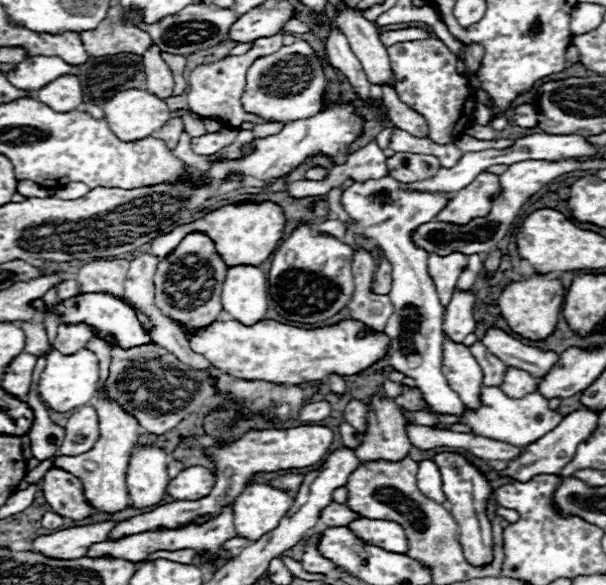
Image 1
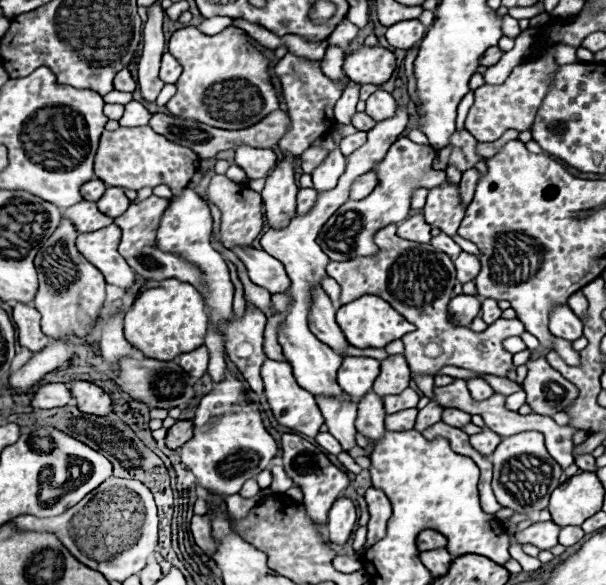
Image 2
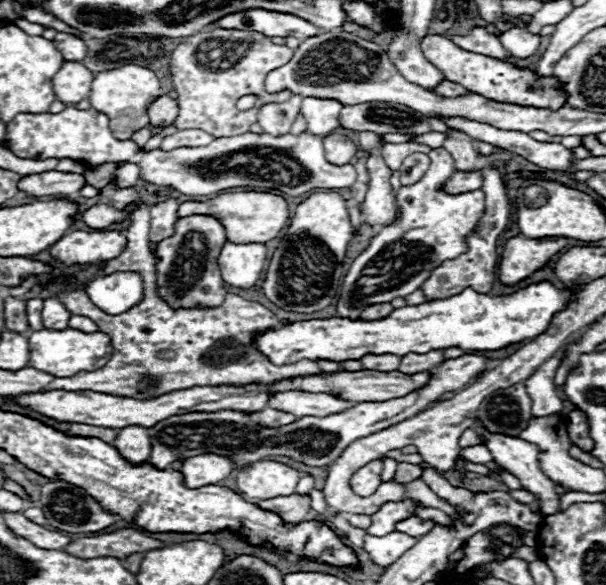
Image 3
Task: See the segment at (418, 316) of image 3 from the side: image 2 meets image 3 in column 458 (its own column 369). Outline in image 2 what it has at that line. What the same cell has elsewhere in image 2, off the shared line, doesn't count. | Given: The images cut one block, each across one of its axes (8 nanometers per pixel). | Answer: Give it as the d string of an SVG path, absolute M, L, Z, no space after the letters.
M364 294L364 296L340 306L336 312L336 322L338 322L340 330L344 332L346 340L356 348L384 348L386 344L400 340L404 334L416 330L386 300L382 300L380 296L374 296L374 294Z

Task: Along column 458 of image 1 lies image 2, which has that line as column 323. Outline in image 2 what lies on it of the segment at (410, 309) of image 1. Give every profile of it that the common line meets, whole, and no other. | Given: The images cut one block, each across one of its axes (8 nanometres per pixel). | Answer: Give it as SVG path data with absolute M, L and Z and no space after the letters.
M316 396L316 402L326 418L326 426L330 428L330 434L338 438L344 452L350 452L356 446L356 402L342 402L334 398L322 398Z

